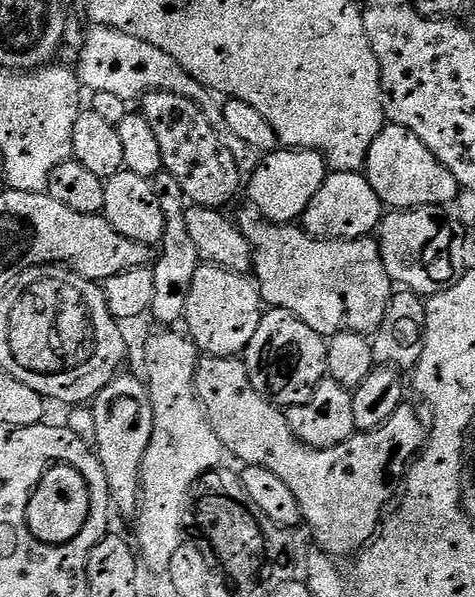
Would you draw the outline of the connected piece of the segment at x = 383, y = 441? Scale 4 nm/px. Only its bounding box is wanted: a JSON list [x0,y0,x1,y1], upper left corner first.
[197,357,427,556]

